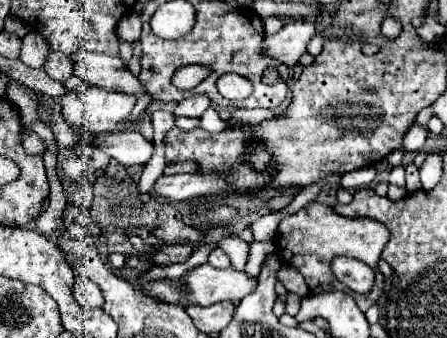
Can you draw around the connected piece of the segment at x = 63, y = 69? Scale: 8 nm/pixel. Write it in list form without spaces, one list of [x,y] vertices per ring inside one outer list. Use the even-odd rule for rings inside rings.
[[[50,52],[44,70],[48,72],[50,78],[68,80],[70,76],[74,76],[74,56],[64,52]]]

